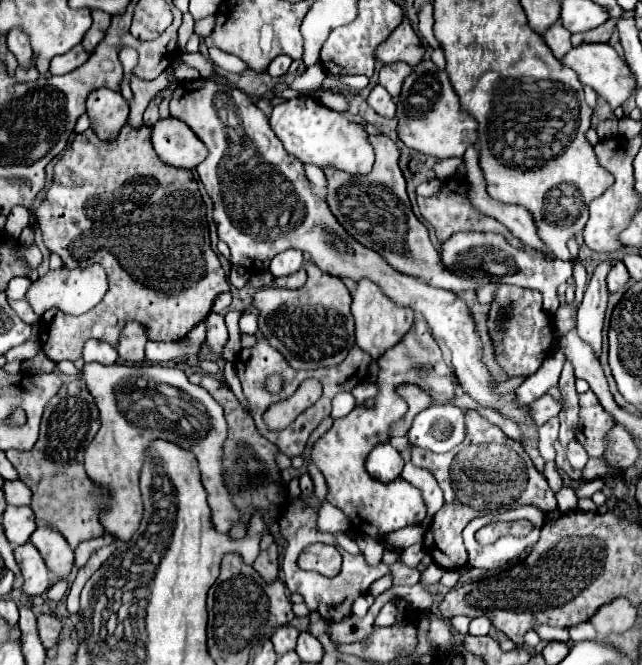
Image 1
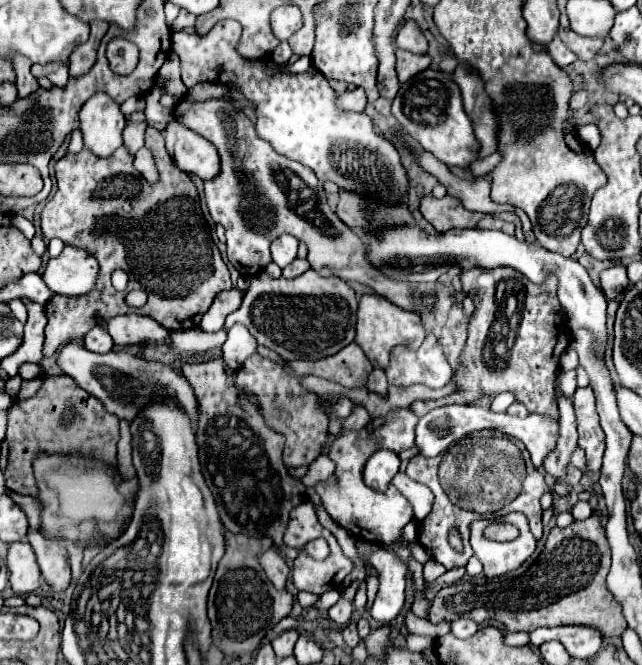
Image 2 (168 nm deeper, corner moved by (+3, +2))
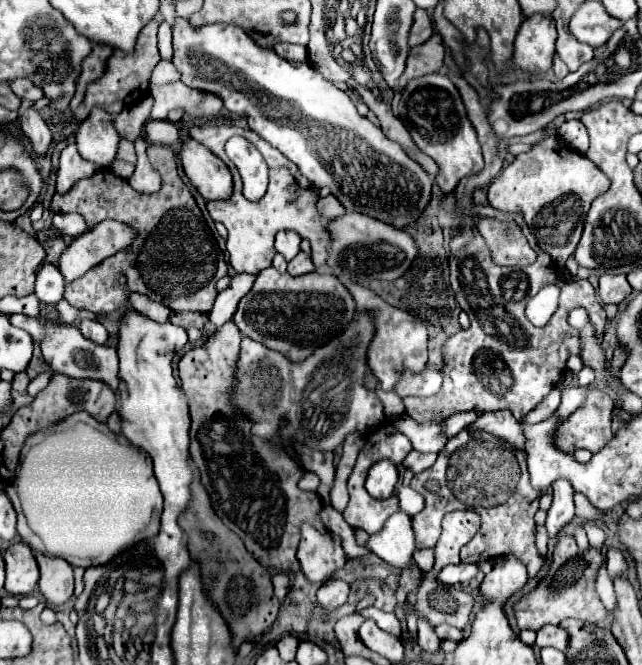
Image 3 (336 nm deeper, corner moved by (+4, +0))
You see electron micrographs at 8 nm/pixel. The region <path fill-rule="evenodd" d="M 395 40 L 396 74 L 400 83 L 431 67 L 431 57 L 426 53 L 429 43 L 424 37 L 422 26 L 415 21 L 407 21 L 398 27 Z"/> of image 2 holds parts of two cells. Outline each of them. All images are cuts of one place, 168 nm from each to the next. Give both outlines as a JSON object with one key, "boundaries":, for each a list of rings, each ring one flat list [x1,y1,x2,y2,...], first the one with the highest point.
{"boundaries":[[[407,21,401,27,398,27,395,47,413,52,415,54,425,54,428,51,429,43,424,37,422,26,415,21]],[[396,48,396,74,400,83,407,82,412,76,423,72,427,68,431,67,431,57,429,54,415,54,413,52,407,52,407,50]]]}

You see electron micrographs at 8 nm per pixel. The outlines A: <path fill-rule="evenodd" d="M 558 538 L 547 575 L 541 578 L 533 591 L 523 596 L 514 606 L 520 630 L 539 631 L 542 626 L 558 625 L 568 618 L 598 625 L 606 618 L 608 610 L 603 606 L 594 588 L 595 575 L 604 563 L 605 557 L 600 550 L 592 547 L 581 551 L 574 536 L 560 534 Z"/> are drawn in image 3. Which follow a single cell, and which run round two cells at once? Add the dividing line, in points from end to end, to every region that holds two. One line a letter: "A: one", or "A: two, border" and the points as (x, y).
A: one

